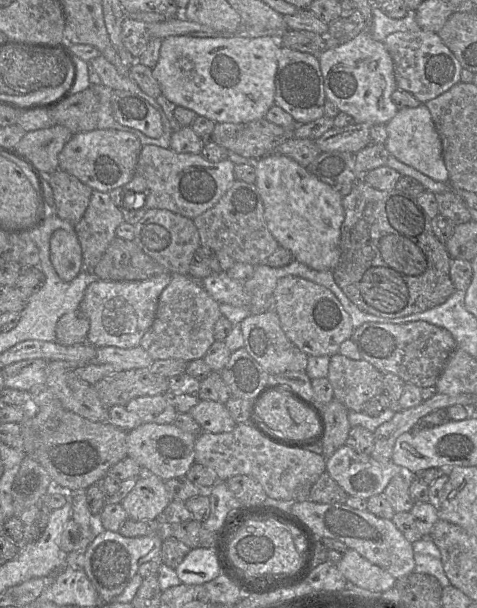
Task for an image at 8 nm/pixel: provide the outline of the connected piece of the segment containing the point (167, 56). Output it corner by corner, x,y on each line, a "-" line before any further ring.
170,36
162,39
158,62
152,68
161,94
176,106
194,111
216,123
246,123
265,118
274,104
275,76
281,45
270,36
247,37
191,37

